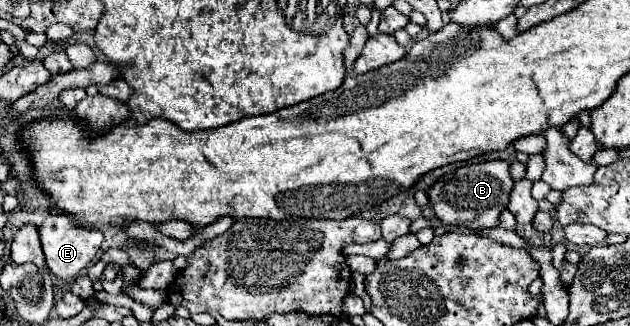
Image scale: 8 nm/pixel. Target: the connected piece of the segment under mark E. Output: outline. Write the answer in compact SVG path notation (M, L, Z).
M50 214L42 226L38 228L40 234L40 242L42 242L42 250L46 256L46 264L50 268L52 274L56 274L62 280L70 280L76 278L84 268L88 268L88 264L92 262L92 258L96 256L100 244L102 244L102 232L98 228L86 228L86 226L74 226L72 218L68 218L66 214Z

